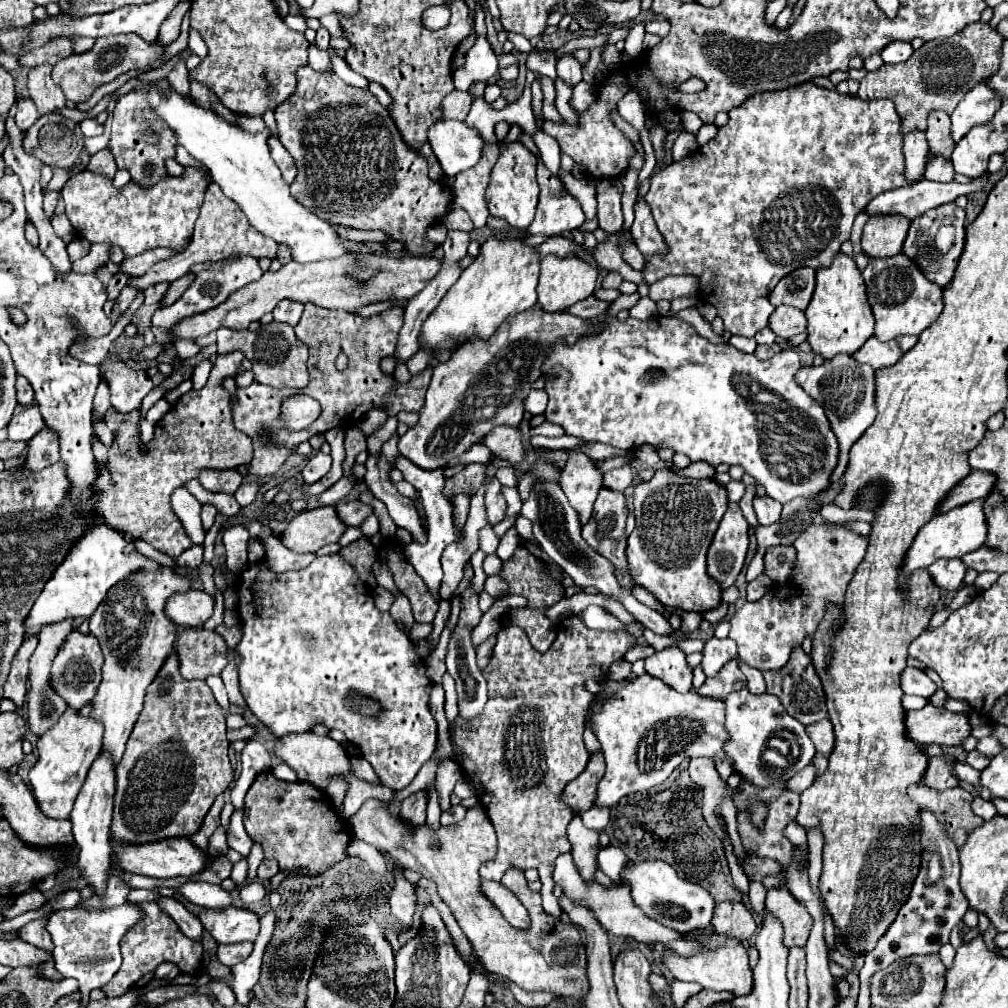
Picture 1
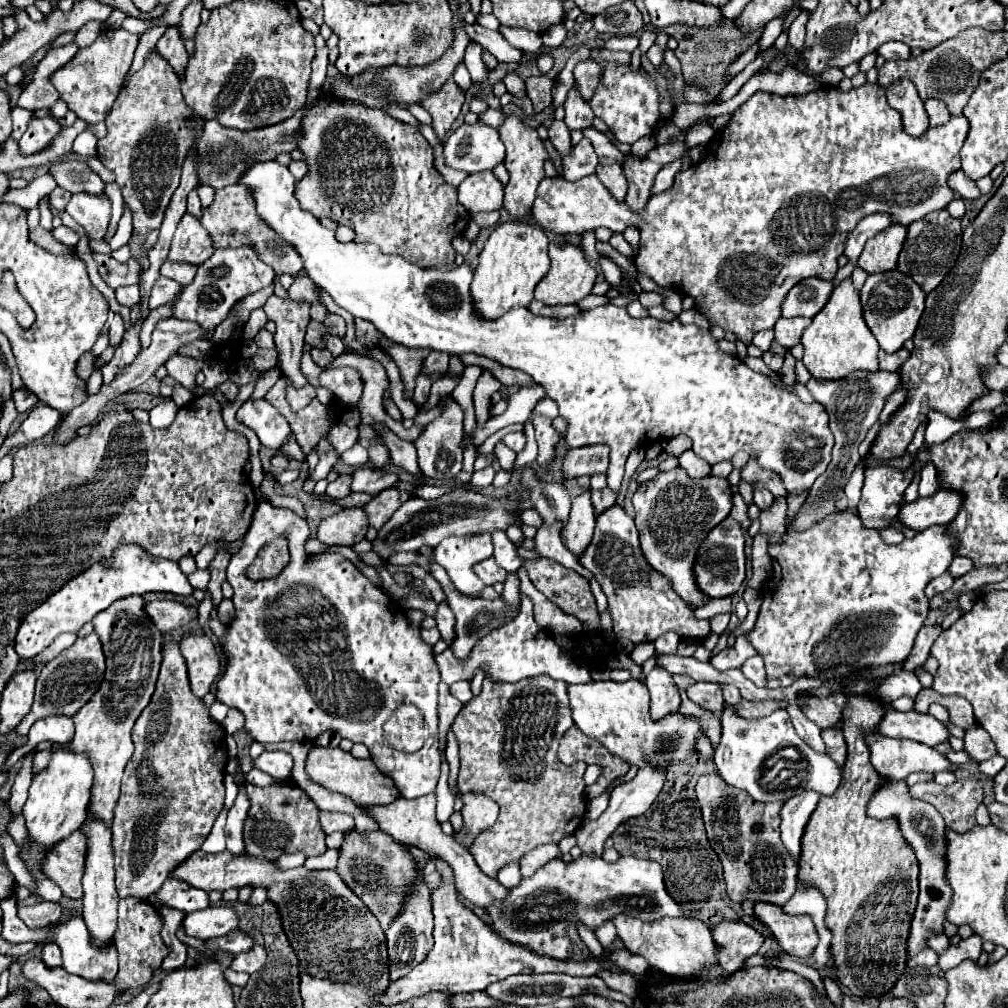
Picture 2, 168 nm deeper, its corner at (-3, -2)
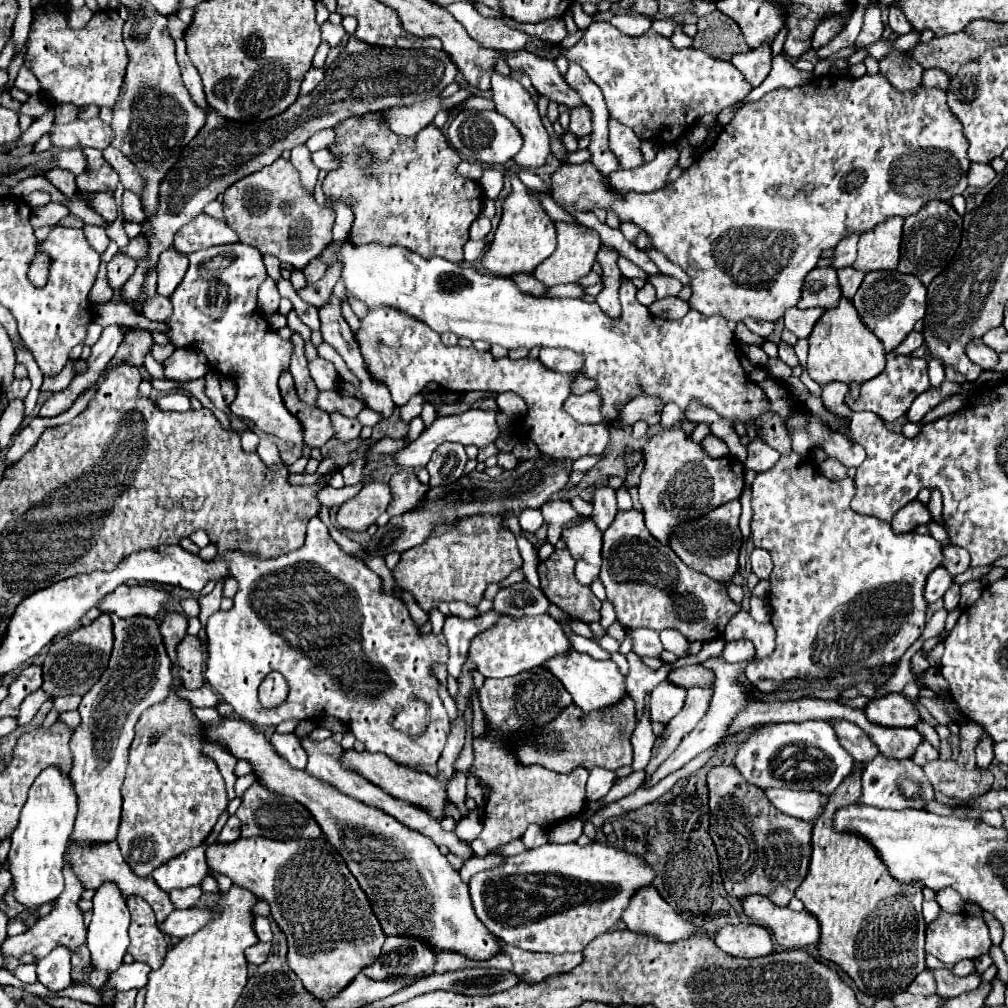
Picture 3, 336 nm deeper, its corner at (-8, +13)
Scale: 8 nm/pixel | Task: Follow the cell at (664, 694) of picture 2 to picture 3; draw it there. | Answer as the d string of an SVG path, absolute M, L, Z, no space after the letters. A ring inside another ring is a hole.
M670 680L660 682L654 690L652 690L652 700L650 700L650 712L652 712L652 720L656 722L664 722L668 724L670 718L674 718L686 698L686 688L672 684Z

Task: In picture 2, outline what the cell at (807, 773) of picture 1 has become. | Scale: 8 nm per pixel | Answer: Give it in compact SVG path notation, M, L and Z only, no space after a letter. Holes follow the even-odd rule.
M717 773L703 775L695 787L703 811L707 837L723 865L731 901L763 901L783 907L797 889L797 863L779 837L779 803L757 803L741 789L729 787Z

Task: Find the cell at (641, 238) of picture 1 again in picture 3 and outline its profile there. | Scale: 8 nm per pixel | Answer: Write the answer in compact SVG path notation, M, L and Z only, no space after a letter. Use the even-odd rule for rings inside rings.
M610 118L610 148L616 154L622 168L638 168L644 164L644 156L640 150L638 136L618 120Z

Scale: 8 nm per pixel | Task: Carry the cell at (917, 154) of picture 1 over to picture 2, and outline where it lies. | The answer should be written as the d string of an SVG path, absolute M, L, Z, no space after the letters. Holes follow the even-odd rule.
M899 79L897 83L893 83L893 87L885 89L885 97L887 103L903 115L905 131L911 137L921 137L923 131L929 127L929 121L923 101L919 99L913 83L909 83L909 79Z

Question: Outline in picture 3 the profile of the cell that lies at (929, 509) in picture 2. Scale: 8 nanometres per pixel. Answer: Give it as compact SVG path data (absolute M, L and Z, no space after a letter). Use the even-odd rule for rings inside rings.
M914 500L910 504L906 504L906 508L900 508L890 526L894 528L894 532L910 532L914 526L918 524L928 524L932 520L932 514L928 510L926 504L922 504L920 500Z

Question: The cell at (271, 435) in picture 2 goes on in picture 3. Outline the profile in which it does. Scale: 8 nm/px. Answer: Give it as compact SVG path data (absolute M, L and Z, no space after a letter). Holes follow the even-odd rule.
M236 242L236 244L224 244L224 246L210 246L206 250L190 254L188 260L190 260L190 266L182 284L174 290L174 296L170 296L174 304L174 314L166 322L170 326L170 332L168 332L170 340L176 346L192 346L202 350L214 370L220 370L220 374L230 376L236 382L238 394L236 394L236 400L232 402L232 412L236 416L242 416L254 422L266 434L272 434L280 440L302 446L304 444L302 424L298 422L294 414L286 412L286 404L278 390L278 376L282 374L282 370L288 368L292 344L290 340L282 340L278 334L274 334L268 322L264 320L264 316L256 308L258 286L268 278L262 252L258 252L254 246Z

